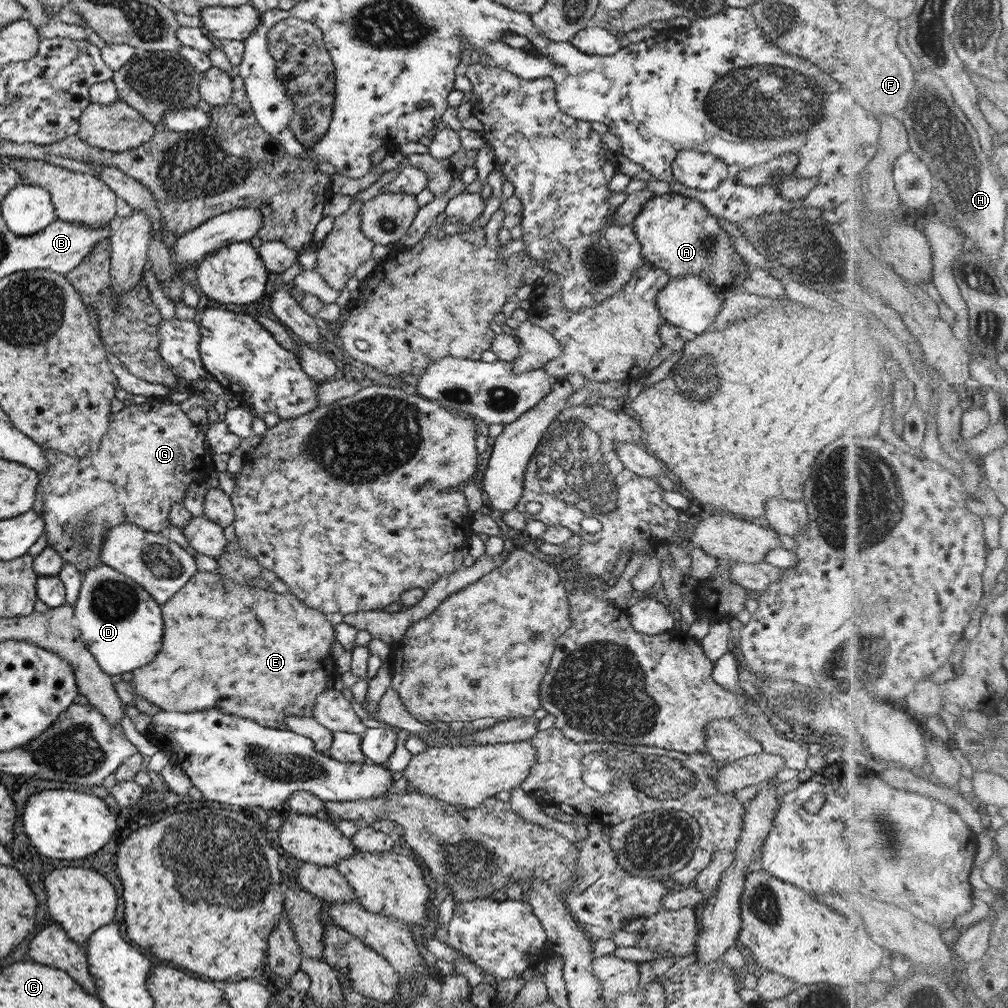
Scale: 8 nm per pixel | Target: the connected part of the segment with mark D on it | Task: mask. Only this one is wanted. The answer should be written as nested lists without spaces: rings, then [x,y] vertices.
[[[101,563],[84,570],[80,589],[72,606],[73,616],[85,650],[105,674],[116,677],[145,666],[161,650],[162,616],[160,604],[135,583]]]

